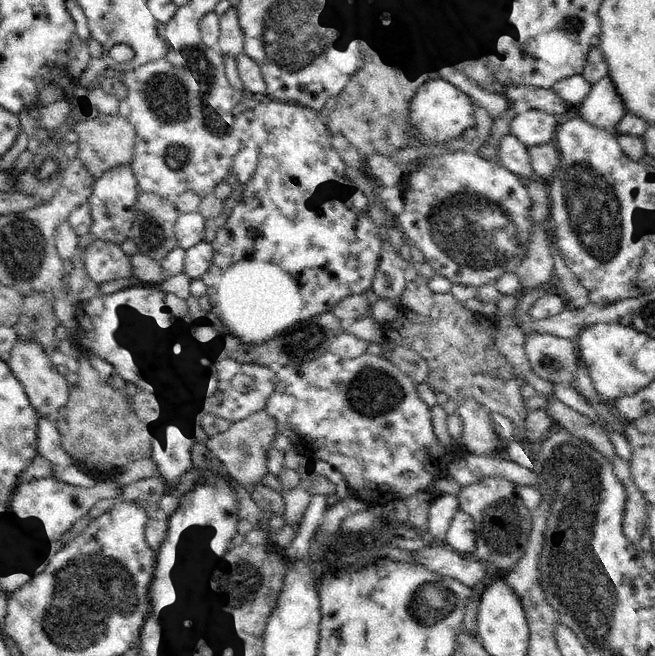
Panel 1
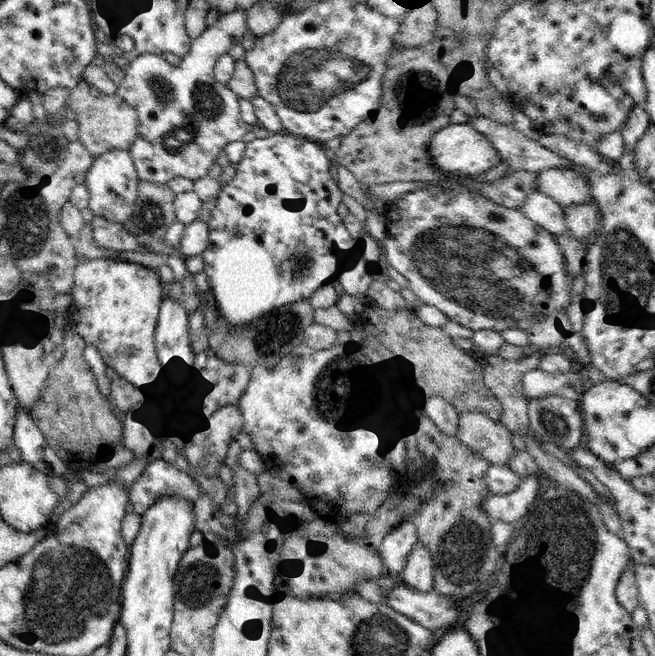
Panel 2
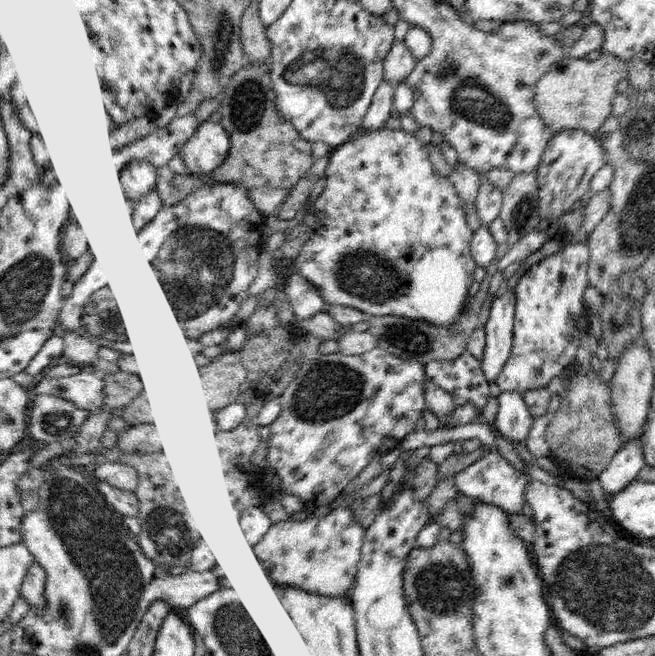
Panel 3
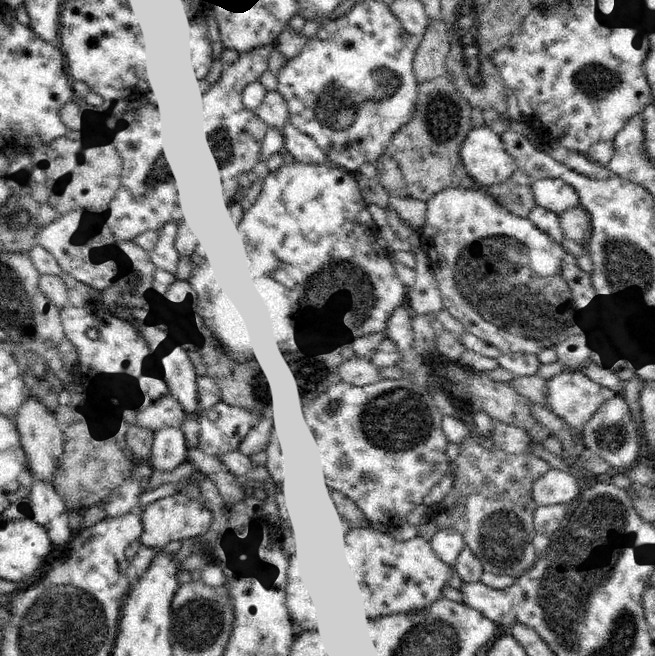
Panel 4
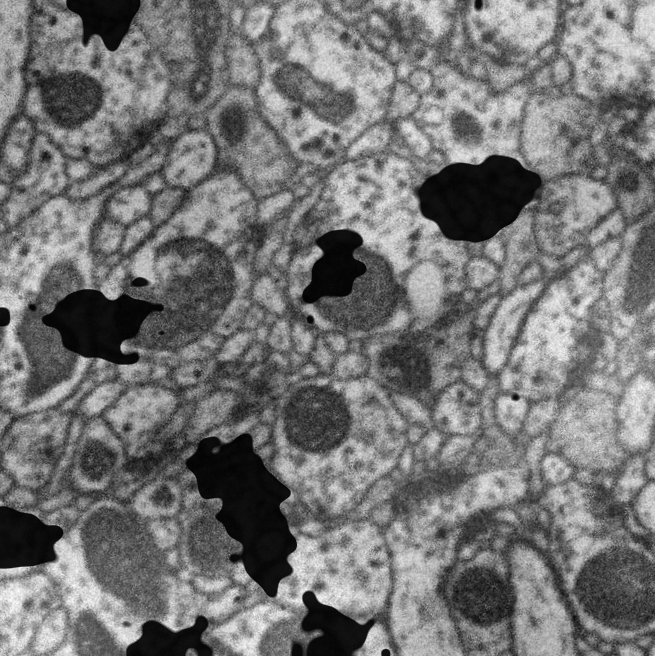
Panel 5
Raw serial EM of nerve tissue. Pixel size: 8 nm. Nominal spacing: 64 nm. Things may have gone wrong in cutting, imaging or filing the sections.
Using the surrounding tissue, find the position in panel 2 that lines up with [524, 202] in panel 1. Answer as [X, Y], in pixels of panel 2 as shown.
[553, 260]

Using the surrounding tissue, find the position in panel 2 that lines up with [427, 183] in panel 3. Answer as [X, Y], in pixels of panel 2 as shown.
[242, 181]

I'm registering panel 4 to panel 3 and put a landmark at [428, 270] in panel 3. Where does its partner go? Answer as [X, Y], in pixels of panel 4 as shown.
[275, 299]

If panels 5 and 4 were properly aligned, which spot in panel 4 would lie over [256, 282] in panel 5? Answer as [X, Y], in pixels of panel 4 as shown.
[432, 282]

